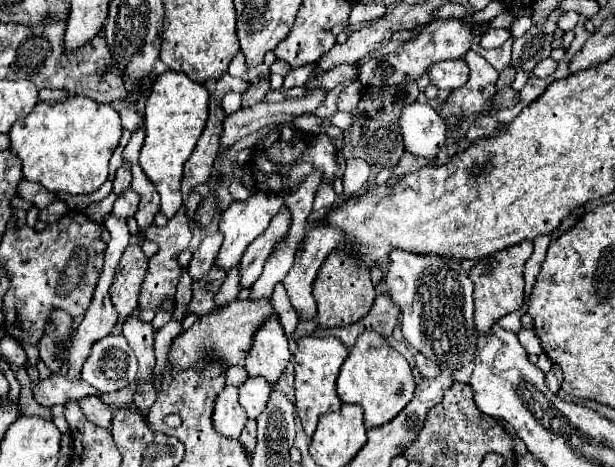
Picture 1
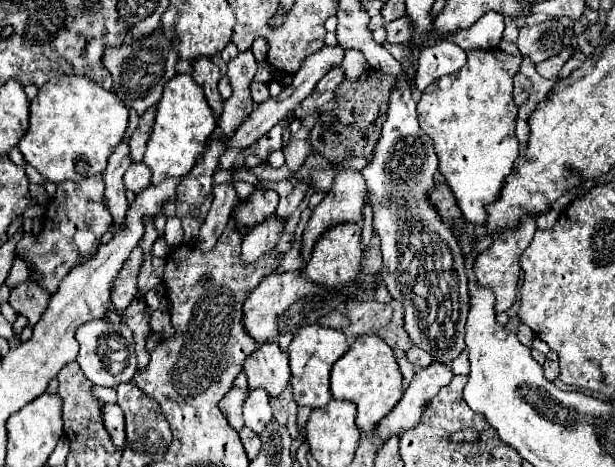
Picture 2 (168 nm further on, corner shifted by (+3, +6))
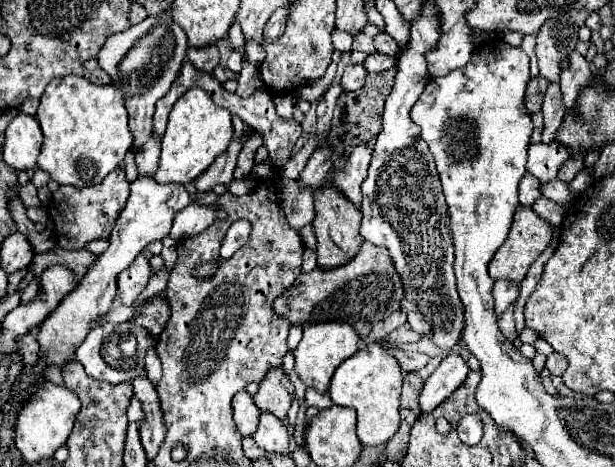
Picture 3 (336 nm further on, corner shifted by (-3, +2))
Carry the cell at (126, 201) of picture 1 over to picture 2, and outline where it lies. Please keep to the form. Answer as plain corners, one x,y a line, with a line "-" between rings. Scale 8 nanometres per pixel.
133,163
133,165
127,169
127,173
125,173
125,177
123,177
123,183
125,183
125,187
127,187
129,191
133,191
133,193
137,195
137,193
141,193
145,187
151,185
151,173
149,173
149,169
147,169
143,163

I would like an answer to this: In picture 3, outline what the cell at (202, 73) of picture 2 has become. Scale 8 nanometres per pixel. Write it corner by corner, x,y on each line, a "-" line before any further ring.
205,45
201,49
187,47
187,59
197,69
203,69
205,73
213,73
215,65
219,63
219,49
217,49
217,45

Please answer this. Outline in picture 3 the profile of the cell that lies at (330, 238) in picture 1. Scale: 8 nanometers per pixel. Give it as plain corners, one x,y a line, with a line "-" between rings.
367,143
353,147
345,167
341,171
335,171
333,175
333,185
341,189
345,197
351,199
353,205
359,207
361,201
361,183
367,177
367,167
371,161
371,149

